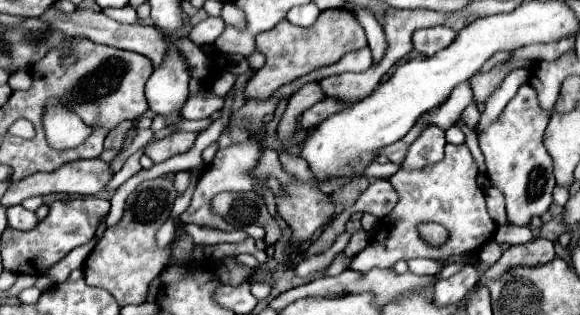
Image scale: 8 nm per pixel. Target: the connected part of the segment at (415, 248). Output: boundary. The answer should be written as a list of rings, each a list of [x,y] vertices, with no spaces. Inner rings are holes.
[[[446,143],[444,159],[440,163],[422,167],[420,171],[400,169],[396,175],[390,177],[390,183],[400,195],[398,205],[384,219],[384,229],[378,229],[370,245],[352,259],[350,269],[366,273],[374,267],[392,269],[394,263],[400,261],[402,257],[404,257],[402,261],[410,261],[414,257],[428,257],[428,259],[444,261],[450,255],[462,255],[462,253],[472,253],[480,249],[486,241],[494,237],[496,223],[490,219],[486,211],[484,193],[482,189],[476,187],[476,177],[478,177],[478,165],[470,149],[466,147],[466,143],[462,145]],[[420,221],[436,221],[444,225],[450,231],[450,239],[442,247],[426,245],[418,237],[418,231],[416,231],[416,225]]]

